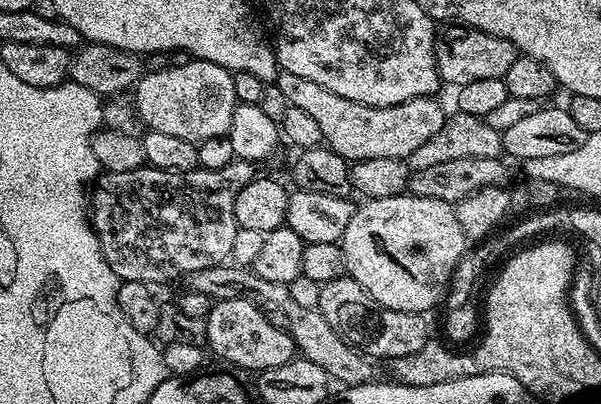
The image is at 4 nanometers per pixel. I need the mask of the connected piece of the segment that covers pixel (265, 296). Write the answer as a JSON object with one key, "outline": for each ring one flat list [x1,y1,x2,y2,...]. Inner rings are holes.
{"outline":[[232,264,216,265,207,267,198,273,191,273,187,278,189,289,202,292,203,295,212,297,214,302,226,301,227,299,247,299,253,302,259,309,266,311,274,309,283,312,288,317,288,331,297,342,297,353,304,360,311,363,319,363,323,371,329,373,334,382,342,381,345,387,364,385,372,382,374,362,364,353,348,345,339,334,323,319,319,310,311,307,302,307,291,299,291,291,288,285,283,283,270,283,267,279,259,279,259,275,249,267,234,267]]}

